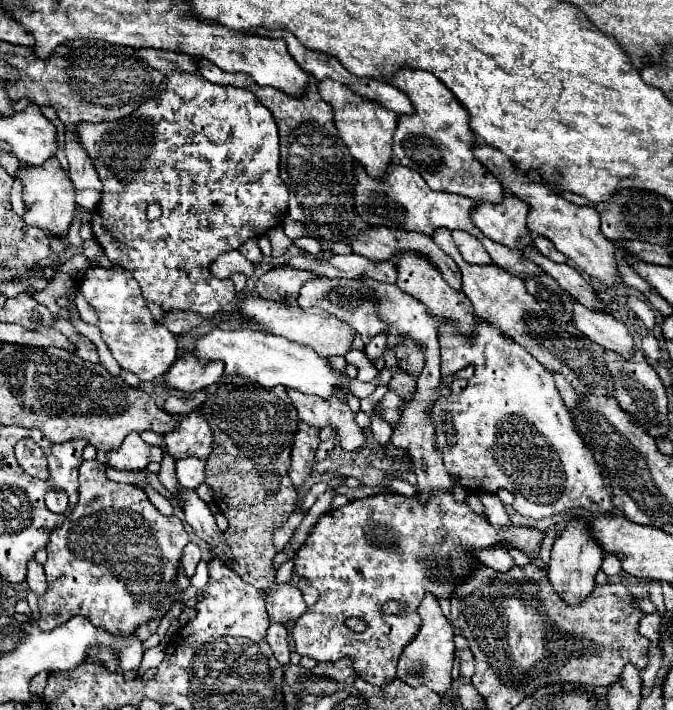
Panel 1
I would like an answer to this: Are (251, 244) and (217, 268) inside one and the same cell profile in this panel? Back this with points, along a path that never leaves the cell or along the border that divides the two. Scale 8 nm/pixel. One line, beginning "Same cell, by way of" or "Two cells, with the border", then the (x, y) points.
Two cells, with the border (239, 249), (245, 255), (245, 258), (247, 258), (247, 260), (249, 260), (249, 262), (252, 262), (255, 266)

